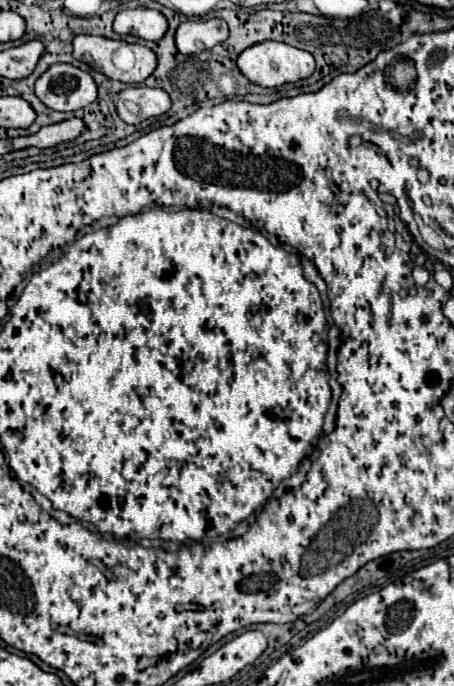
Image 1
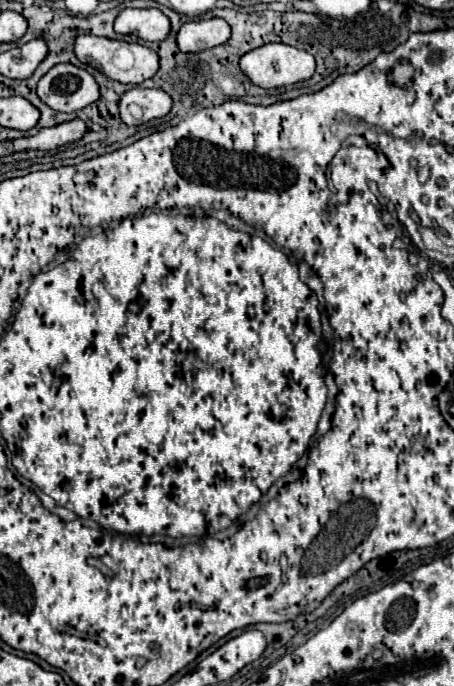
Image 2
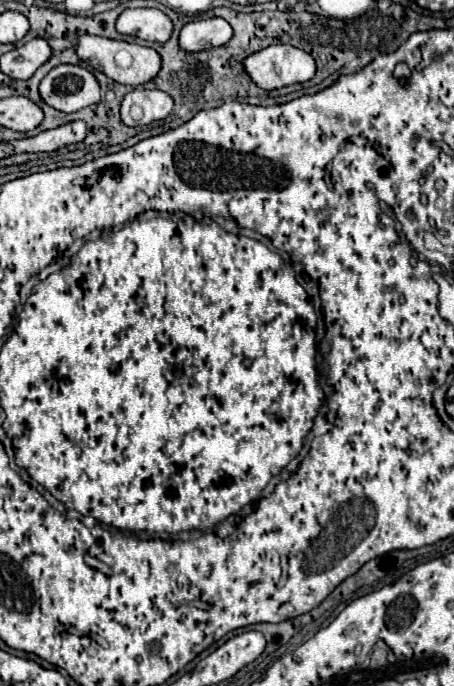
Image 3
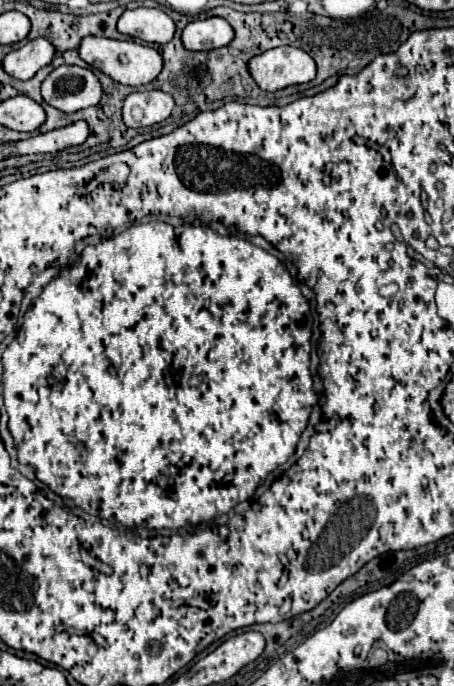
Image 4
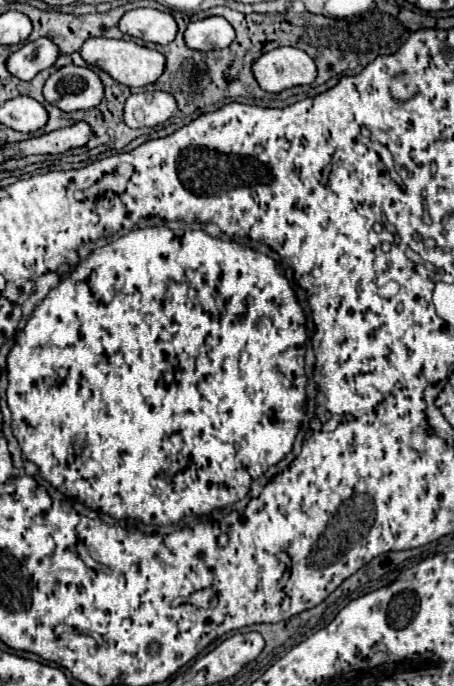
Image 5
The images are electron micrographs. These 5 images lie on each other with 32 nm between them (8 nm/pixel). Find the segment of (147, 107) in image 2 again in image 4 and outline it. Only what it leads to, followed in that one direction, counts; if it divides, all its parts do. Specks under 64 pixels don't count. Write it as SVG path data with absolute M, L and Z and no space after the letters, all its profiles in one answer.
M160 90L132 92L124 100L122 118L124 118L124 124L130 128L154 126L158 122L164 122L172 114L174 106L176 102L172 100L172 96Z

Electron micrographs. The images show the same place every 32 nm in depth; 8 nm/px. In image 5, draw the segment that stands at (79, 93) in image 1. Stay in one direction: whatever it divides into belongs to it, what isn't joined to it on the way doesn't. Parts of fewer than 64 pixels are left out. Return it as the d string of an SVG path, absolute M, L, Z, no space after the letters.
M64 66L46 80L44 98L64 112L90 110L104 100L104 84L92 68Z

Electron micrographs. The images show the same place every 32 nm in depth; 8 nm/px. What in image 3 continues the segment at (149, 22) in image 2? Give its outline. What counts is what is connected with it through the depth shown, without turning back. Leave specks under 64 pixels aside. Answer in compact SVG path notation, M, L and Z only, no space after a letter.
M136 8L124 10L118 16L116 30L120 34L138 36L146 42L168 42L174 26L172 20L158 8Z

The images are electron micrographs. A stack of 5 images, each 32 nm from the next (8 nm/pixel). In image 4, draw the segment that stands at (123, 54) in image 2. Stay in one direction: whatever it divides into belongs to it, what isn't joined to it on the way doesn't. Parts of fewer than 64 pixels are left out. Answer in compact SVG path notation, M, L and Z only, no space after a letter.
M86 36L78 48L80 58L102 70L104 74L108 74L112 80L126 84L126 86L144 86L148 82L154 82L158 78L158 74L162 72L164 66L164 58L160 56L160 52L156 52L150 46L142 46L133 40L114 40L110 38L96 38L96 36Z

